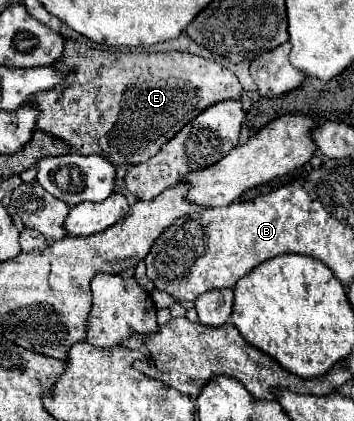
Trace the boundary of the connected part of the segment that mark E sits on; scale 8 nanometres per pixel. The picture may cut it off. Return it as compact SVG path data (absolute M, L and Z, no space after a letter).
M66 38L62 58L52 66L56 66L56 70L66 70L66 74L70 66L74 66L74 78L70 78L74 82L54 86L54 90L42 90L30 98L40 110L36 130L64 140L78 154L98 154L112 164L140 164L152 158L202 110L222 100L238 100L242 92L238 78L228 68L186 52L110 52Z

